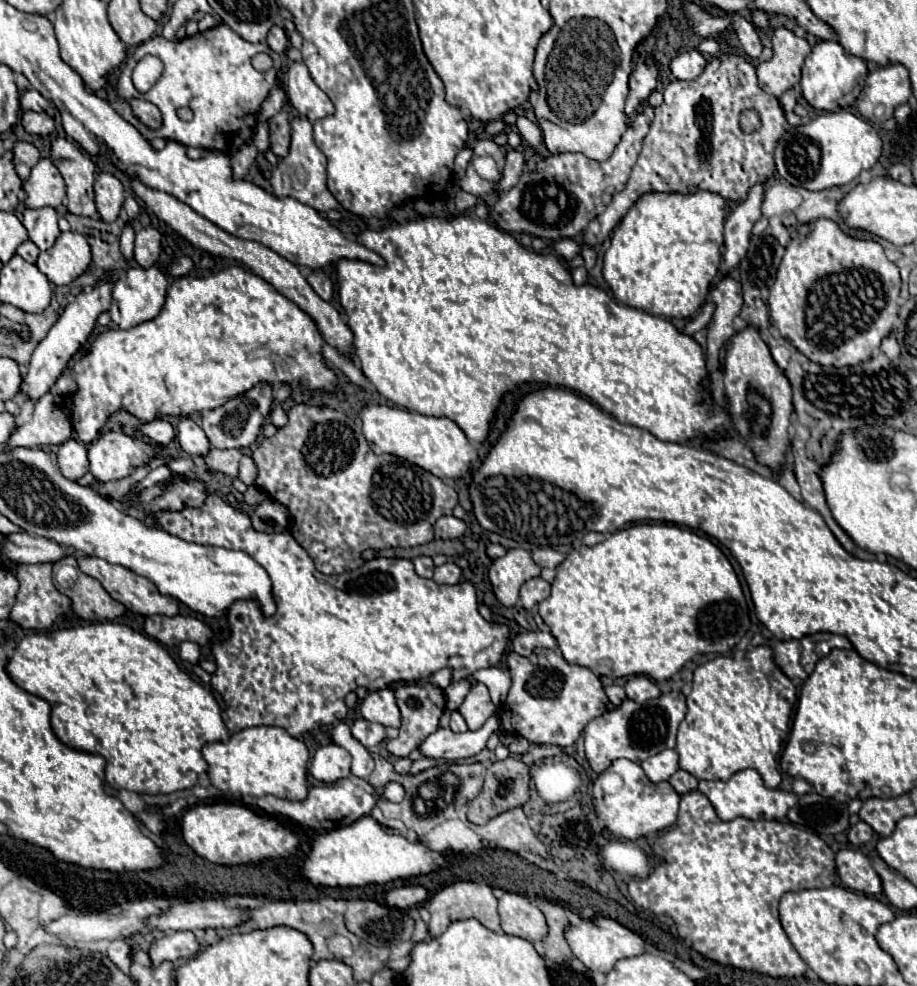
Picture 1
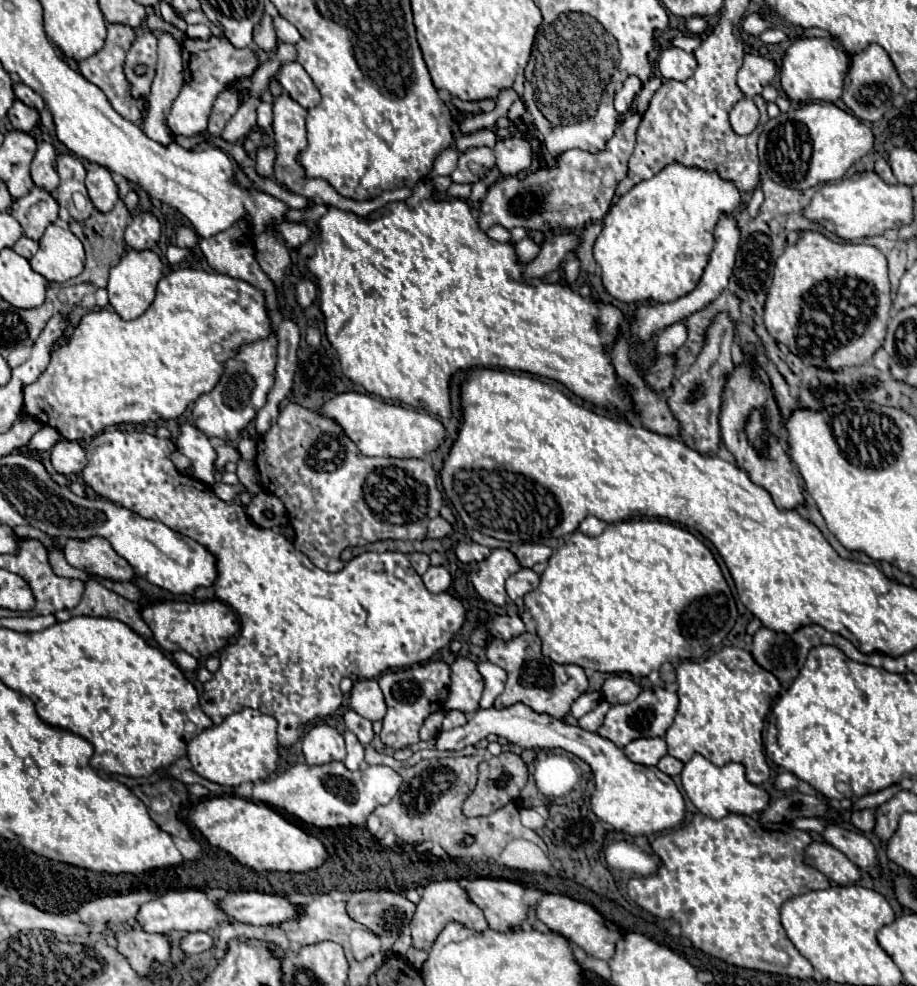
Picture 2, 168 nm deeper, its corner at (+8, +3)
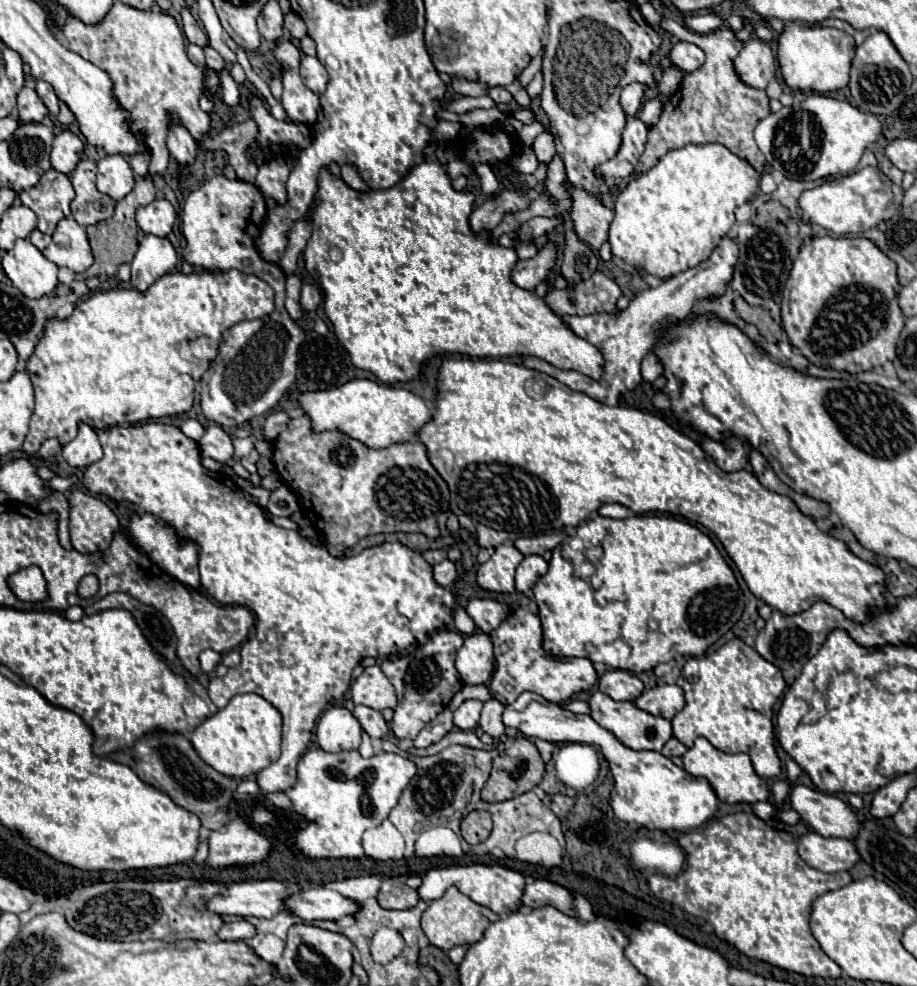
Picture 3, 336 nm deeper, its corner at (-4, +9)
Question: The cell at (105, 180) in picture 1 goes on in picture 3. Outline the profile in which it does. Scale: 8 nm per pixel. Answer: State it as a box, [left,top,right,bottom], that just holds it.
[96,156,134,200]

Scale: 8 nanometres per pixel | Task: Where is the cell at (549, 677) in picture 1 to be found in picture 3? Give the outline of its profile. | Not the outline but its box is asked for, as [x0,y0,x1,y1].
[490,610,598,704]

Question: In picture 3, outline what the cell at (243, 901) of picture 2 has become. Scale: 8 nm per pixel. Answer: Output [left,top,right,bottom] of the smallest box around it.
[284,886,356,922]

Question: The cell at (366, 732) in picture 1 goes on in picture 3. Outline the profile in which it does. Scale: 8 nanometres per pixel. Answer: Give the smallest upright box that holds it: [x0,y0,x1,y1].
[354,706,388,738]

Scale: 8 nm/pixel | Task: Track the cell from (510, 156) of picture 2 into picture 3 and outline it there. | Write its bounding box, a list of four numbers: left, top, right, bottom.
[532,132,556,162]

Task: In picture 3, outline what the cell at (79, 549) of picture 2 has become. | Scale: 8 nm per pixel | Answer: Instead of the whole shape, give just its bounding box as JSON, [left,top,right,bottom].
[70,490,120,554]

